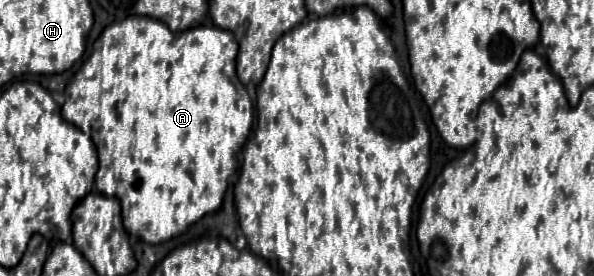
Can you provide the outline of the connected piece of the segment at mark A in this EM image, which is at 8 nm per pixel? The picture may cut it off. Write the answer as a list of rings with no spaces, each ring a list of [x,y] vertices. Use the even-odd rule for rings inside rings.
[[[127,17],[121,23],[109,25],[97,43],[93,45],[93,53],[83,63],[83,67],[75,73],[73,81],[67,85],[67,101],[63,105],[63,117],[73,123],[75,127],[87,127],[89,137],[93,139],[97,153],[99,153],[99,173],[95,176],[95,189],[99,193],[112,191],[115,197],[119,197],[121,209],[123,209],[123,225],[127,233],[147,241],[147,243],[161,243],[169,241],[181,233],[185,233],[193,223],[197,223],[203,215],[213,213],[221,207],[229,179],[239,169],[241,149],[245,147],[245,141],[249,139],[251,127],[253,127],[253,103],[245,87],[237,81],[235,75],[235,59],[237,59],[237,41],[231,31],[223,31],[213,25],[199,25],[195,29],[173,33],[165,23],[159,23],[151,17]]]

